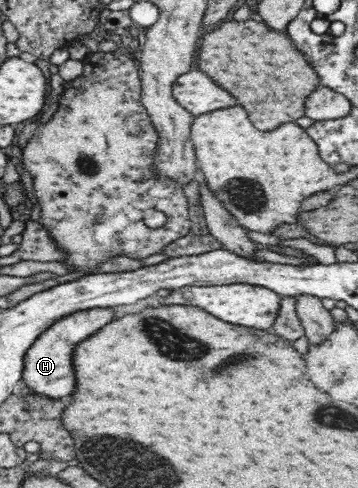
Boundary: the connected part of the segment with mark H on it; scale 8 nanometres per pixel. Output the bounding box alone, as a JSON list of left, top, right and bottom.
[21,307,114,398]

